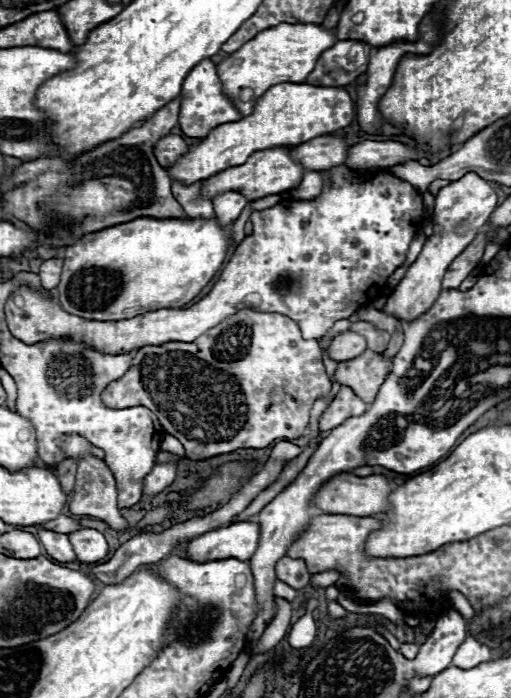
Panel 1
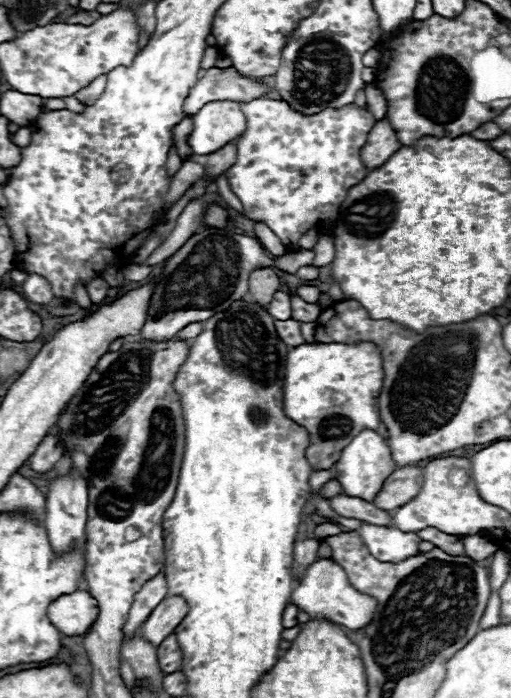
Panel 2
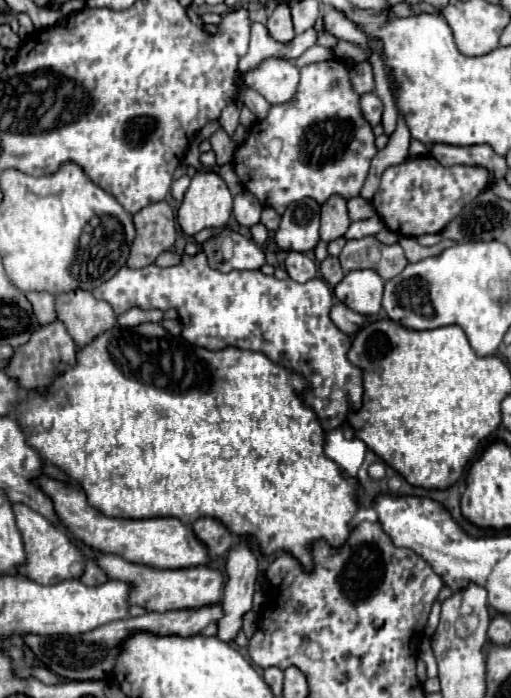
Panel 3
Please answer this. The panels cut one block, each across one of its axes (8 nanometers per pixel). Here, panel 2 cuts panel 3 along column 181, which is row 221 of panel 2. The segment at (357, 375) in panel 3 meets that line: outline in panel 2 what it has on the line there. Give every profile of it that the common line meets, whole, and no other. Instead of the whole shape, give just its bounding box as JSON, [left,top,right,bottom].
[226,98,376,252]

